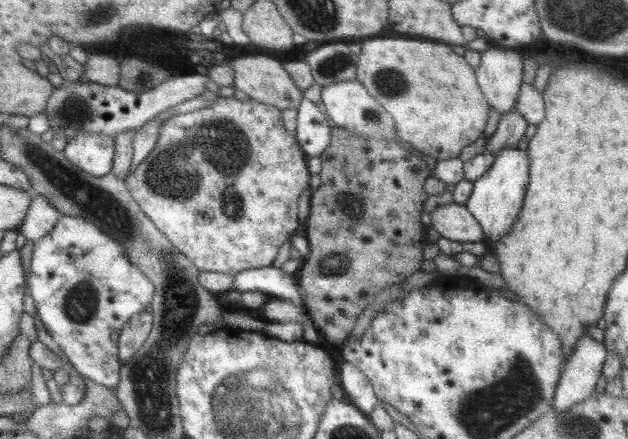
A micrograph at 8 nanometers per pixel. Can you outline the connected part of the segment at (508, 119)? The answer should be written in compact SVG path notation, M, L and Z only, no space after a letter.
M514 110L500 115L497 129L487 138L484 151L496 154L508 146L514 146L524 137L528 123Z

